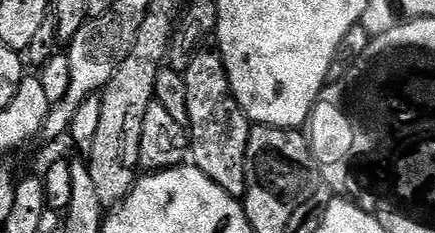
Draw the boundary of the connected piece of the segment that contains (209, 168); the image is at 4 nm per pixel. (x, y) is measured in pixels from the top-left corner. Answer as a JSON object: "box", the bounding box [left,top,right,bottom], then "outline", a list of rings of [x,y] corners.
{"box":[183,49,251,199],"outline":[[[204,49],[194,52],[183,74],[187,87],[191,161],[203,171],[203,175],[207,175],[207,179],[211,179],[211,183],[241,199],[245,195],[245,155],[251,122],[231,91],[220,52]]]}

